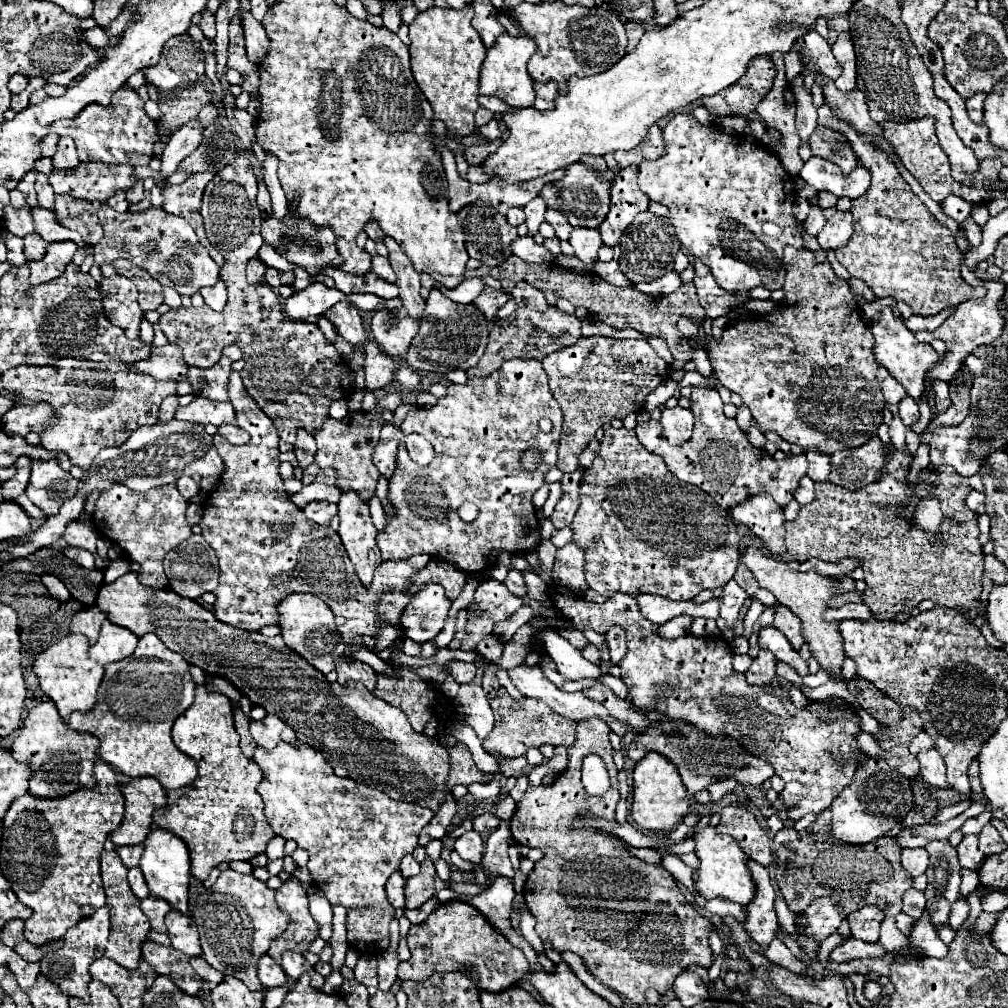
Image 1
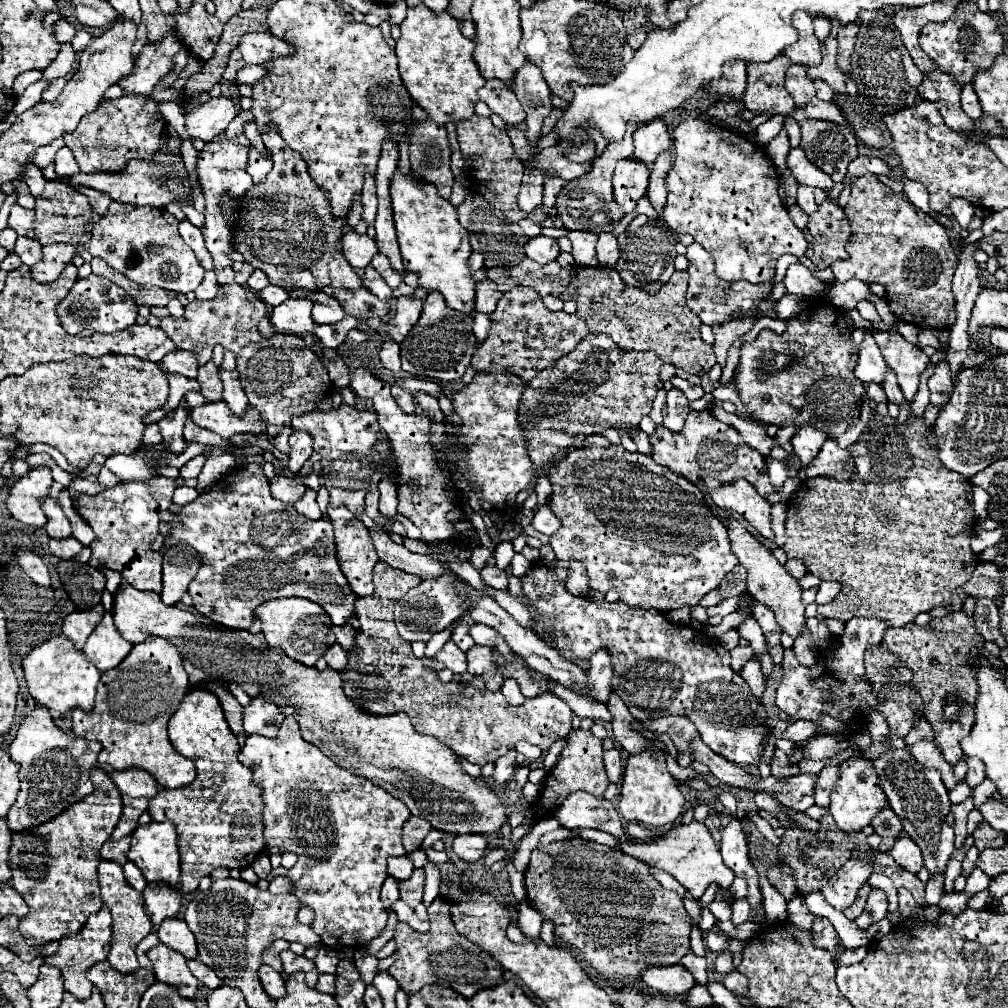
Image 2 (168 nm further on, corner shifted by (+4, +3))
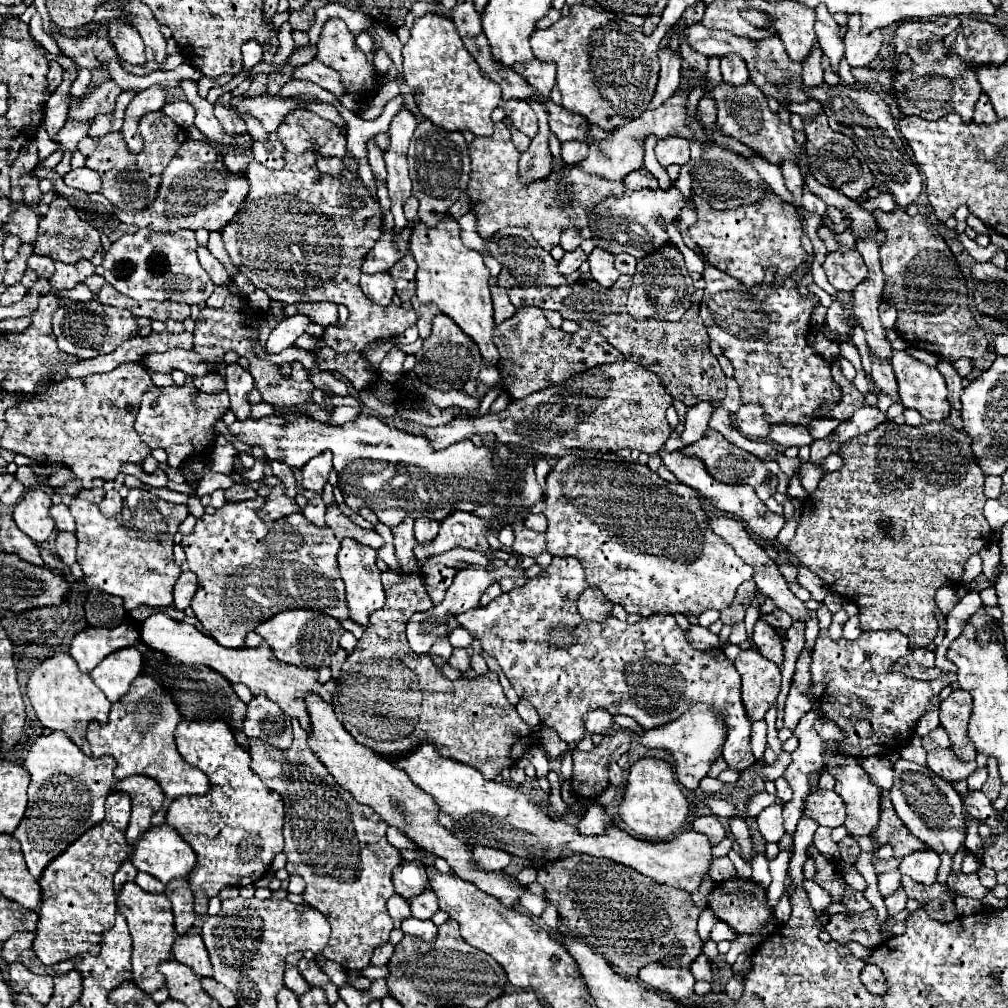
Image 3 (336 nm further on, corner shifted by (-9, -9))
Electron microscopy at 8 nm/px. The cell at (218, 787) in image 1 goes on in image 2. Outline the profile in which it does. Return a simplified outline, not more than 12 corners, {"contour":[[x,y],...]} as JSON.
{"contour":[[217,696],[171,716],[189,786],[159,790],[175,824],[183,892],[265,850],[261,790]]}

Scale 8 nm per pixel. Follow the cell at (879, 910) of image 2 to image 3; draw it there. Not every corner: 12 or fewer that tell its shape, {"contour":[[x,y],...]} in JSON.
{"contour":[[900,886],[894,894],[886,896],[890,916],[902,912],[906,906],[906,892]]}

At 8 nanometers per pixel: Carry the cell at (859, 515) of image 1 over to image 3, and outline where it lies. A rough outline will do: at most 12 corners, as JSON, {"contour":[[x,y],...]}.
{"contour":[[948,422],[844,442],[788,550],[862,630],[938,634],[988,542]]}

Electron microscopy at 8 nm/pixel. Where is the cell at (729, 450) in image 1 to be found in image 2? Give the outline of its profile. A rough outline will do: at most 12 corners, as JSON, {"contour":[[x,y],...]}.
{"contour":[[711,408],[677,434],[657,426],[651,456],[703,492],[745,478],[775,492],[765,456]]}

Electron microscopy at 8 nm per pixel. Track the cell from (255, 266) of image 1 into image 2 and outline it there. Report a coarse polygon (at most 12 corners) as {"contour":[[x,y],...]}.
{"contour":[[235,262],[235,280],[245,286],[253,274],[253,266],[245,262]]}

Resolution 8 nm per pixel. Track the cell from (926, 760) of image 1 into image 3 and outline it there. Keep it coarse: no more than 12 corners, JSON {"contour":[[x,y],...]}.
{"contour":[[948,748],[928,754],[928,766],[940,778],[968,778],[976,762],[962,762]]}

